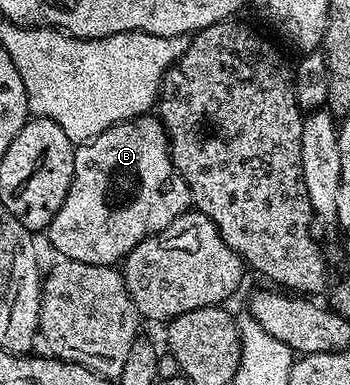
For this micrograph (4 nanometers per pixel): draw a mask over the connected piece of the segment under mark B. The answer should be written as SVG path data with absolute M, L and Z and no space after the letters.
M146 114L135 120L112 124L106 132L93 140L84 141L74 151L73 181L59 214L55 214L49 224L47 235L58 257L84 264L113 266L124 261L137 244L171 226L175 218L190 211L190 208L189 184L173 167L165 125L156 115Z

